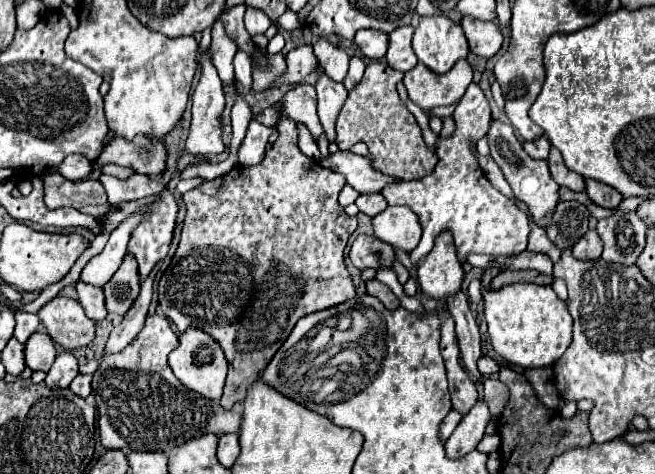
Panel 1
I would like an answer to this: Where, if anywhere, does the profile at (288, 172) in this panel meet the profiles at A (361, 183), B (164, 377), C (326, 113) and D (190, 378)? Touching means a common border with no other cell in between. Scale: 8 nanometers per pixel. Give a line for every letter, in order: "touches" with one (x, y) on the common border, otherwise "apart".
A: touches (331, 170)
B: touches (224, 406)
C: apart
D: touches (221, 349)

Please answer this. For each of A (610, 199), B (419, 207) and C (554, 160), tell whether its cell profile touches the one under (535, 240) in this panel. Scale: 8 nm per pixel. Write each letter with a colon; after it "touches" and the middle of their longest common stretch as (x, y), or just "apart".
A: apart
B: touches (530, 231)
C: apart

